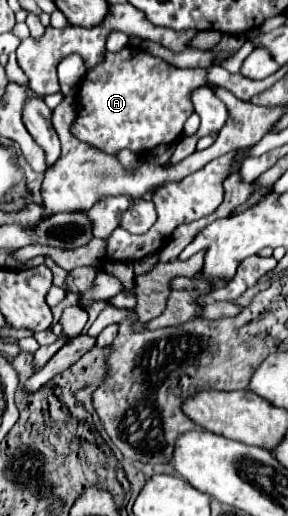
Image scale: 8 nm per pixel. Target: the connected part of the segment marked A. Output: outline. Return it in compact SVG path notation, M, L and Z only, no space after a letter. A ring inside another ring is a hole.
M124 47L118 53L106 51L102 63L98 63L98 67L92 67L78 87L76 93L78 115L70 131L82 143L88 143L90 147L100 149L104 153L118 155L118 151L130 149L132 153L146 157L158 145L170 145L180 141L184 121L194 113L190 95L192 91L204 87L206 83L208 83L206 69L180 69L138 47Z

